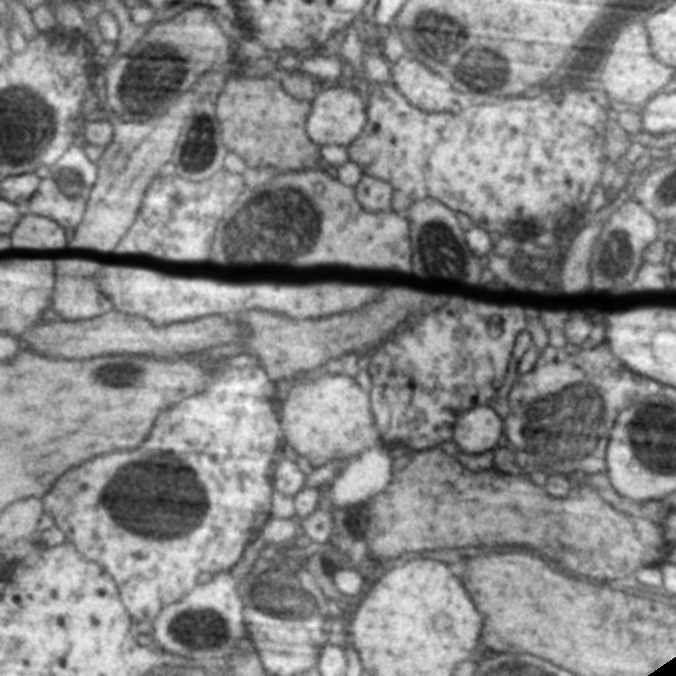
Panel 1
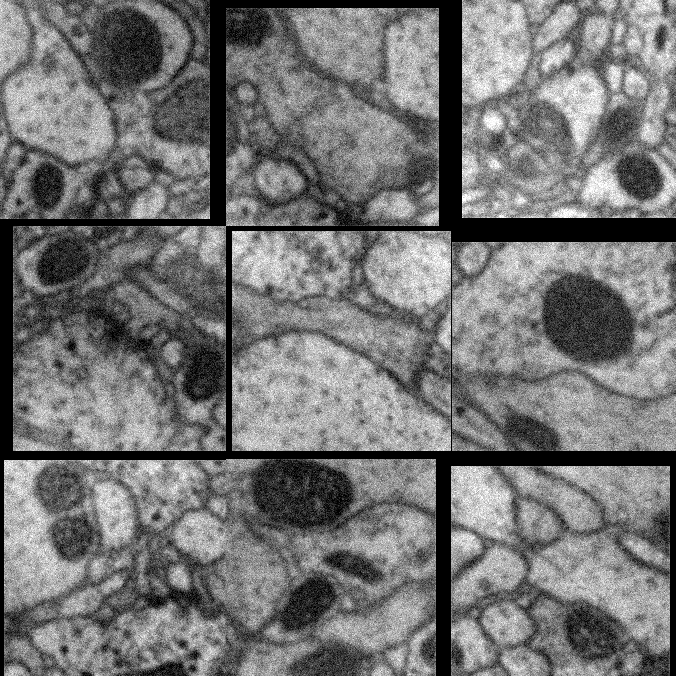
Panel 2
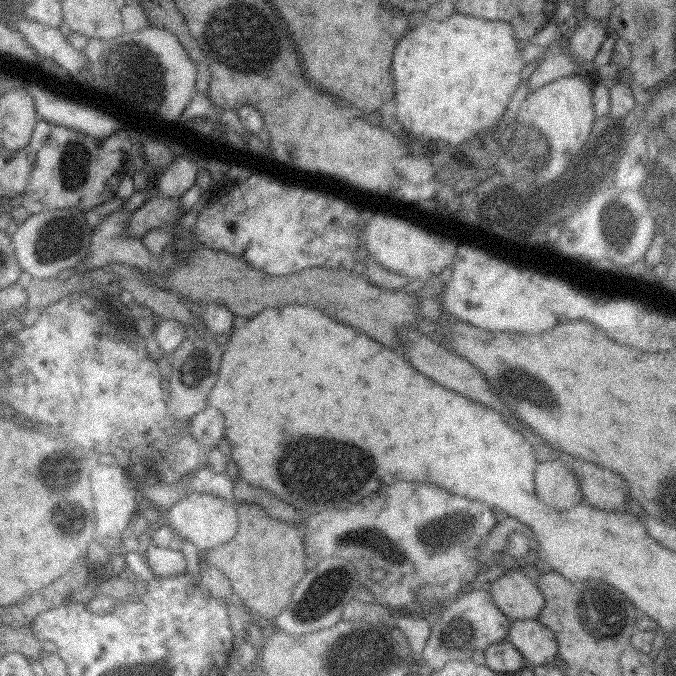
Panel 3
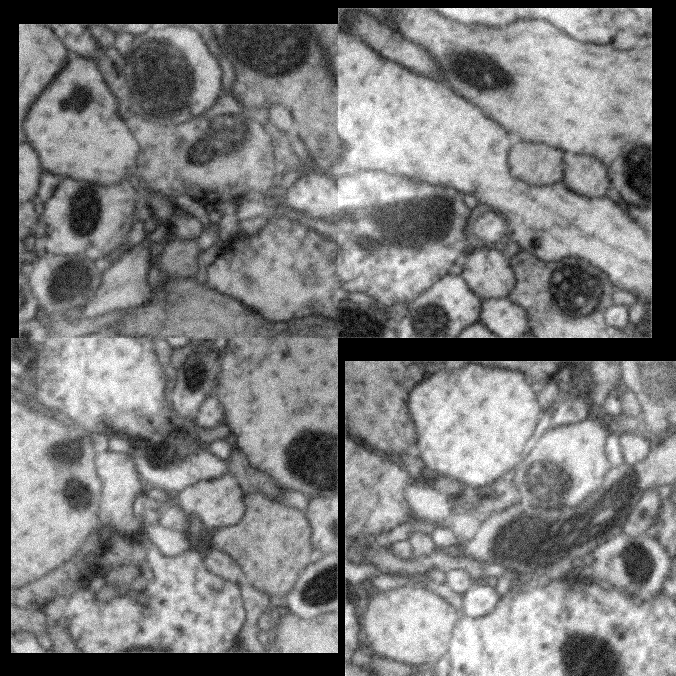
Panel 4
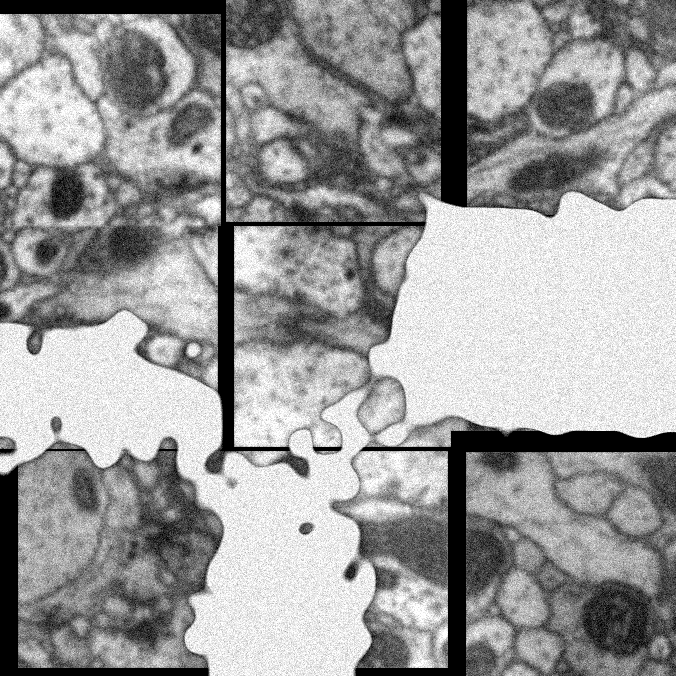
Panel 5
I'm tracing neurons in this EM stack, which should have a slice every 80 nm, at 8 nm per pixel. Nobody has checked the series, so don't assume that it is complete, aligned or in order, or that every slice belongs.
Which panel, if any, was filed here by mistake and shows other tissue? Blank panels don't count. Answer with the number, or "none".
none

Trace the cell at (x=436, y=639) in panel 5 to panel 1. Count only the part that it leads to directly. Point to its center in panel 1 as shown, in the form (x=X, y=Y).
(x=62, y=195)

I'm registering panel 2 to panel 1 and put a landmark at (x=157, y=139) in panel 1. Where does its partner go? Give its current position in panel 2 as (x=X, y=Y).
(x=341, y=628)

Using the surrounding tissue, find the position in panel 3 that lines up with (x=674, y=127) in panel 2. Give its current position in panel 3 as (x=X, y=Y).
(x=656, y=153)

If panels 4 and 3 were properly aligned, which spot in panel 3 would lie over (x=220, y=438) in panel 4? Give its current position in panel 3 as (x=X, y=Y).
(x=215, y=448)

